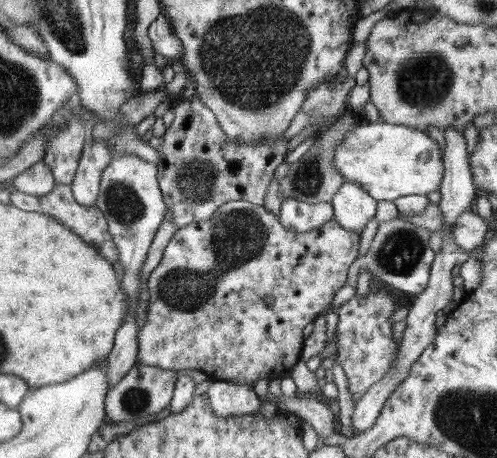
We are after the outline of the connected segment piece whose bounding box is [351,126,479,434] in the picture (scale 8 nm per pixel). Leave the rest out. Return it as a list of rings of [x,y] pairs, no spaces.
[[[445,128],[443,130],[443,136],[447,140],[445,144],[445,152],[443,152],[443,182],[441,182],[441,190],[439,190],[439,212],[443,216],[443,236],[441,236],[441,248],[435,252],[435,260],[431,264],[431,276],[427,280],[427,288],[415,296],[411,308],[409,308],[409,314],[405,318],[405,330],[403,330],[403,336],[399,340],[399,352],[397,352],[397,358],[393,362],[393,368],[385,374],[383,380],[379,380],[377,384],[373,384],[367,394],[363,394],[363,398],[359,402],[355,402],[355,410],[353,410],[353,416],[351,416],[351,428],[355,430],[355,434],[363,434],[365,430],[369,430],[377,416],[381,414],[387,398],[391,398],[393,390],[407,378],[409,370],[411,370],[411,364],[423,354],[423,350],[435,340],[435,312],[437,310],[443,310],[447,304],[453,304],[453,272],[465,264],[469,260],[471,254],[467,254],[463,248],[457,246],[457,242],[449,236],[455,220],[463,214],[463,212],[469,212],[473,210],[473,204],[475,204],[475,198],[479,196],[477,190],[475,190],[475,184],[471,180],[471,172],[469,172],[469,154],[467,154],[467,144],[463,140],[463,134],[455,128]]]

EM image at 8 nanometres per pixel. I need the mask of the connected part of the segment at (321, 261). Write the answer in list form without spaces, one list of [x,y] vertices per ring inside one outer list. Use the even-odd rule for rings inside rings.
[[[227,202],[223,206],[219,206],[217,214],[211,216],[211,220],[207,222],[191,222],[183,228],[179,228],[165,252],[161,262],[151,270],[149,278],[147,278],[147,312],[145,312],[145,324],[139,330],[139,354],[137,354],[137,362],[145,364],[145,366],[157,366],[161,370],[201,370],[207,378],[211,380],[227,380],[227,382],[235,382],[235,384],[247,384],[247,386],[255,386],[257,380],[267,378],[279,378],[283,374],[289,374],[289,370],[299,362],[301,358],[301,348],[303,348],[303,330],[309,322],[313,322],[321,312],[329,310],[335,294],[345,286],[347,282],[347,274],[351,264],[357,260],[357,248],[359,248],[359,234],[349,234],[347,230],[339,228],[337,222],[331,218],[325,226],[321,226],[319,230],[311,230],[307,234],[291,234],[287,232],[281,224],[279,218],[271,216],[265,206],[255,206],[249,202]]]

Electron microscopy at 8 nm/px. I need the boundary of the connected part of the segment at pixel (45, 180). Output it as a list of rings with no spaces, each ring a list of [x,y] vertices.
[[[37,162],[31,168],[23,170],[11,182],[11,190],[27,194],[27,196],[35,196],[35,198],[51,194],[53,186],[55,186],[55,182],[53,182],[51,170],[43,162]]]

